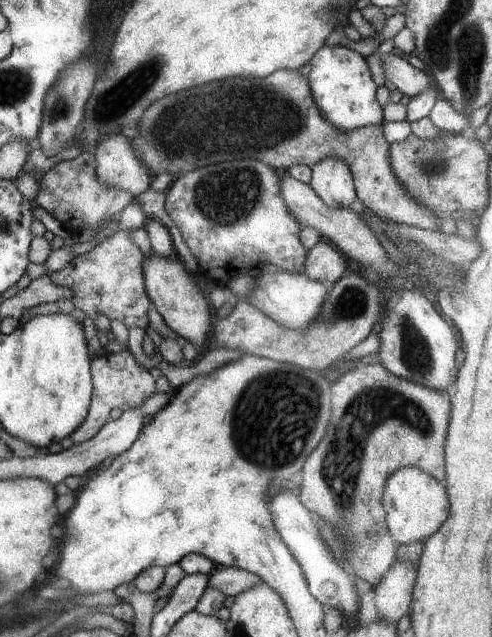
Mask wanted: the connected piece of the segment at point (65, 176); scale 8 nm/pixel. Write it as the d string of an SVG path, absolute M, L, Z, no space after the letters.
M84 149L78 157L55 164L37 179L39 190L33 197L37 205L46 209L52 217L60 221L72 237L84 230L98 228L104 220L109 220L118 212L124 213L134 197L130 192L103 186L95 177L95 159L90 149Z

